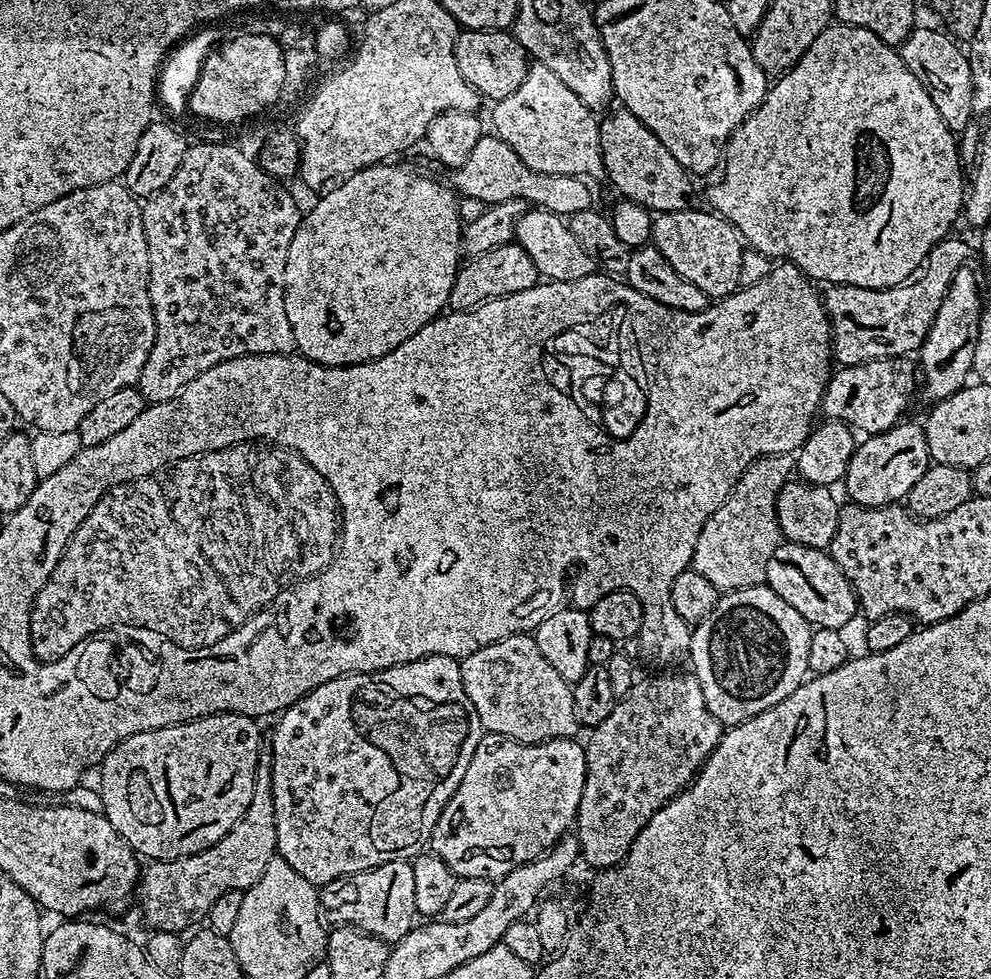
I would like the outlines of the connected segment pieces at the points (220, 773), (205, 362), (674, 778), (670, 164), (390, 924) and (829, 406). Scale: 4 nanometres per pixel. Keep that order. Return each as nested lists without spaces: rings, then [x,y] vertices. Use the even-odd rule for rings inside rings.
[[[218,712],[215,716],[201,716],[198,720],[186,720],[183,724],[171,724],[165,728],[155,728],[149,732],[139,732],[134,734],[130,738],[123,740],[121,744],[117,744],[107,756],[104,757],[102,763],[99,765],[98,773],[100,772],[100,804],[102,809],[102,815],[110,822],[110,826],[114,826],[114,830],[118,830],[118,834],[126,843],[130,845],[132,851],[139,854],[141,857],[149,856],[149,861],[155,862],[157,860],[177,860],[183,856],[193,856],[198,854],[202,850],[206,850],[210,846],[214,846],[214,842],[218,842],[230,831],[234,826],[234,822],[238,822],[238,818],[242,818],[242,814],[246,810],[246,806],[250,806],[250,794],[254,794],[254,782],[256,781],[256,764],[260,760],[262,755],[262,749],[260,749],[260,728],[255,719],[251,716],[244,716],[241,712]]]
[[[195,144],[186,150],[182,158],[182,166],[166,182],[161,192],[156,193],[143,205],[144,233],[146,234],[146,250],[148,251],[148,293],[154,314],[154,346],[146,358],[146,366],[142,366],[142,374],[138,381],[140,392],[148,404],[161,404],[174,398],[198,374],[210,370],[227,360],[235,360],[239,356],[286,356],[296,352],[294,330],[290,330],[290,318],[286,318],[286,302],[284,301],[284,279],[286,278],[286,254],[290,254],[290,242],[294,242],[294,234],[302,219],[302,212],[296,209],[296,200],[283,188],[279,179],[260,168],[257,161],[247,156],[240,148],[232,144]]]
[[[668,670],[665,676],[637,679],[626,695],[619,697],[610,710],[610,718],[587,733],[586,774],[582,786],[582,802],[576,811],[574,835],[579,839],[584,862],[603,870],[624,860],[634,838],[677,794],[684,791],[700,774],[701,768],[718,746],[722,726],[702,698],[702,686],[691,671]]]
[[[617,110],[605,120],[599,121],[600,149],[604,159],[604,172],[608,180],[620,191],[619,195],[626,200],[633,200],[653,213],[681,212],[693,203],[692,180],[687,168],[684,168],[658,142],[658,138],[634,114]]]
[[[406,860],[386,862],[365,872],[355,872],[343,880],[323,885],[318,895],[323,915],[327,919],[329,916],[333,925],[348,924],[385,942],[402,939],[418,920],[414,906],[414,870]]]
[[[908,356],[849,364],[833,371],[824,391],[822,412],[827,419],[840,420],[857,433],[877,436],[901,423],[900,415],[907,410],[915,392],[918,392],[918,364]]]

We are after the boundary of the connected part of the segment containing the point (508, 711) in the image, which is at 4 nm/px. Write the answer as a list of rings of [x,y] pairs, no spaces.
[[[509,634],[493,644],[474,650],[460,660],[466,698],[478,710],[484,732],[502,734],[523,744],[543,740],[567,740],[577,735],[580,719],[574,714],[572,684],[542,658],[532,634]]]

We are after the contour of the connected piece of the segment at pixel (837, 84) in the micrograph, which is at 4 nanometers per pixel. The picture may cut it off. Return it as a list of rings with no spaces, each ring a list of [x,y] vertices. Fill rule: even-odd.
[[[839,22],[829,23],[828,27],[822,30],[822,34],[818,34],[818,38],[814,38],[814,42],[810,42],[810,50],[806,50],[806,54],[802,54],[800,61],[789,68],[787,72],[779,77],[780,80],[769,87],[768,93],[764,95],[764,101],[759,104],[754,111],[747,116],[744,123],[740,124],[734,130],[734,134],[728,137],[728,144],[724,148],[724,159],[722,161],[722,173],[724,177],[713,186],[708,192],[708,200],[713,209],[719,215],[729,220],[736,227],[736,231],[740,233],[743,243],[749,248],[758,250],[762,254],[766,254],[769,258],[777,258],[776,256],[785,256],[788,260],[793,260],[800,267],[799,271],[803,275],[816,280],[829,280],[829,285],[849,284],[850,286],[858,286],[859,288],[893,288],[896,284],[905,283],[919,273],[924,259],[930,254],[930,250],[939,240],[945,239],[949,235],[948,232],[952,228],[952,223],[956,219],[960,220],[966,201],[966,186],[964,188],[964,172],[960,169],[962,157],[958,147],[957,137],[946,126],[946,122],[942,122],[942,117],[938,114],[938,109],[934,107],[934,102],[930,102],[930,94],[926,94],[926,90],[922,86],[922,82],[918,82],[918,78],[914,78],[914,74],[910,74],[910,70],[906,66],[906,62],[902,62],[899,51],[893,45],[882,42],[882,38],[878,38],[878,34],[874,34],[865,28],[859,28],[853,24],[842,24]]]

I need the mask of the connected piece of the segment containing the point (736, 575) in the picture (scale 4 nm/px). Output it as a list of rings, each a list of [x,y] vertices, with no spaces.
[[[788,454],[755,460],[731,488],[730,498],[726,498],[726,502],[710,514],[706,526],[702,526],[698,546],[694,546],[691,571],[702,574],[702,578],[721,590],[765,583],[766,566],[770,566],[770,557],[782,543],[776,503],[780,491],[789,483],[791,476],[788,475],[793,472],[794,460]]]

